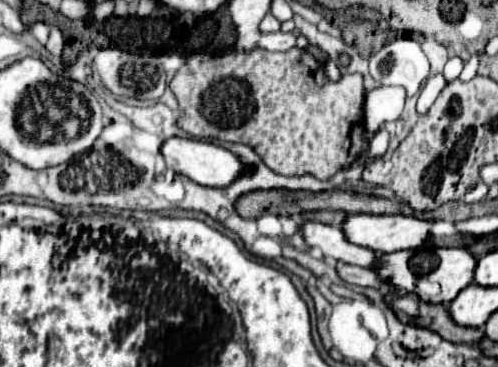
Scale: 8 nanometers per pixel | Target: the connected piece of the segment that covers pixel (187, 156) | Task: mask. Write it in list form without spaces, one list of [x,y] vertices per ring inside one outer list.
[[[172,136],[172,138],[164,140],[164,144],[160,148],[160,154],[162,154],[168,168],[172,168],[176,174],[186,176],[192,182],[202,184],[202,186],[226,188],[230,182],[234,182],[234,178],[238,178],[244,172],[242,164],[238,162],[238,158],[232,152],[224,150],[222,146],[214,146],[210,142],[202,142],[202,140]]]

